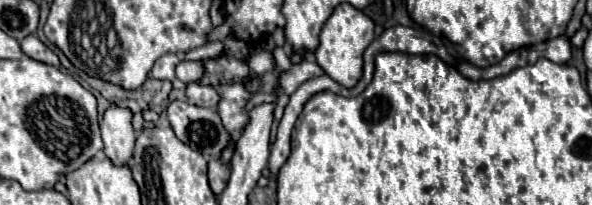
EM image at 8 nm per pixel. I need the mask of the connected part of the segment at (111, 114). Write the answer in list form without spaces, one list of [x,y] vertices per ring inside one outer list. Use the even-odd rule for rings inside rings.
[[[111,106],[103,114],[101,138],[105,142],[105,156],[115,166],[127,166],[133,156],[133,146],[137,140],[131,126],[131,110]]]

